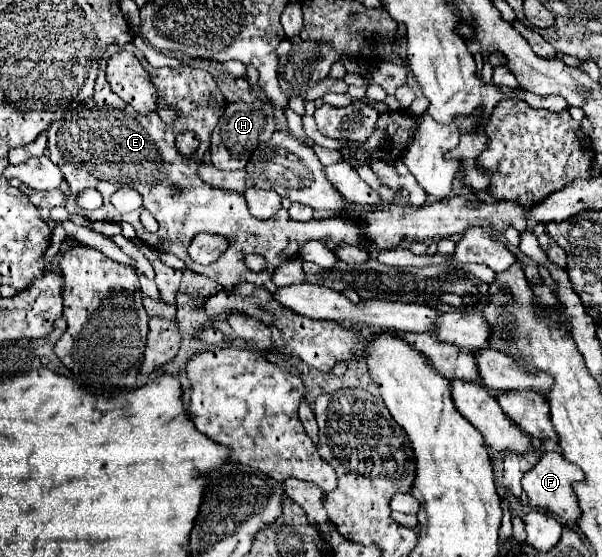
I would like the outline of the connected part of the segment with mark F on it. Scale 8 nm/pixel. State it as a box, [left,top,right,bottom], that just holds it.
[521,451,585,523]

